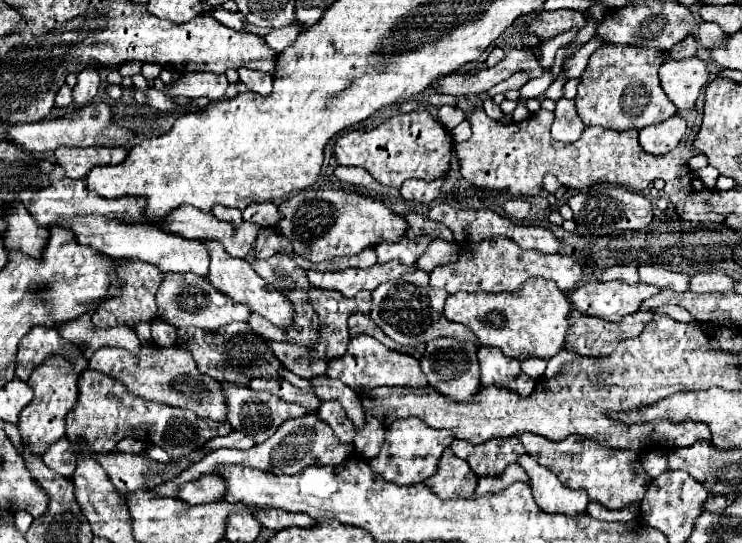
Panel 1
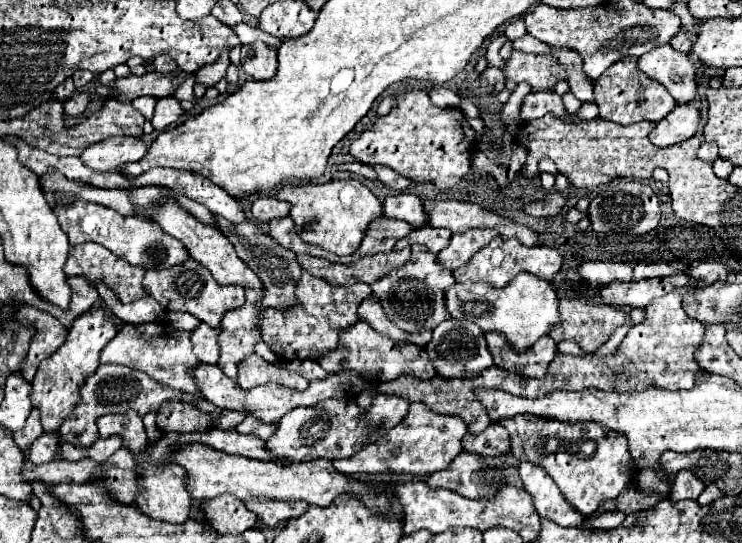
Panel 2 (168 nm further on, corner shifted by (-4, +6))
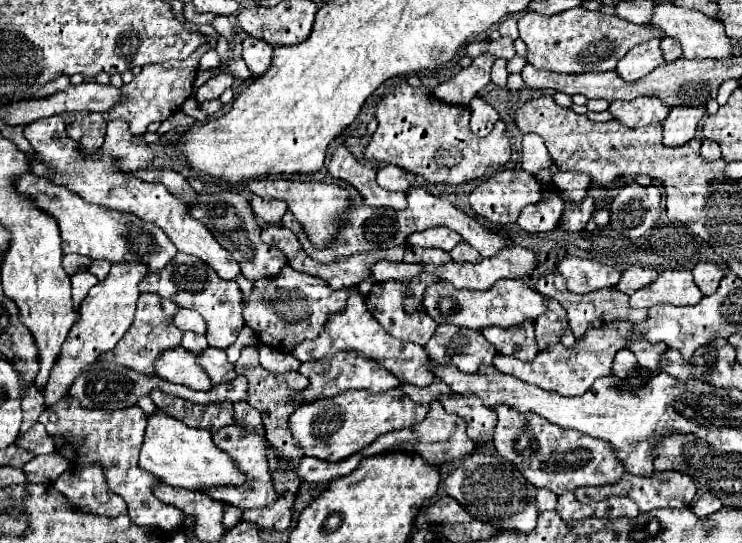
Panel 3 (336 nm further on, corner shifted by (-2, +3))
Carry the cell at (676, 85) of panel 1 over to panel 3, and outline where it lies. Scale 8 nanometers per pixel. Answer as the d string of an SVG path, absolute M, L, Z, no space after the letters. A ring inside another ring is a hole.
M652 38L640 46L634 46L626 56L622 56L616 64L616 74L620 74L620 78L626 82L634 82L660 66L662 60L660 40Z

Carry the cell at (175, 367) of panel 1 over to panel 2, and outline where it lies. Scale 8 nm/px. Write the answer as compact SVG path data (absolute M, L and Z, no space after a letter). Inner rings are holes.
M154 321L154 323L142 323L142 325L126 325L100 353L100 363L118 363L118 365L128 365L134 367L146 375L150 375L154 381L174 387L178 391L190 393L190 395L198 395L202 397L202 393L198 391L198 381L194 377L194 367L200 365L198 357L192 351L192 343L190 343L190 333L188 331L178 331L174 327L170 327L164 321Z

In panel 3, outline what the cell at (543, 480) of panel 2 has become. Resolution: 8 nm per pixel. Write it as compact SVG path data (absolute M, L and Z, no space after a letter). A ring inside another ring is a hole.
M540 488L538 490L538 498L536 498L536 508L540 512L544 512L544 510L556 510L556 494L552 494L550 490Z

